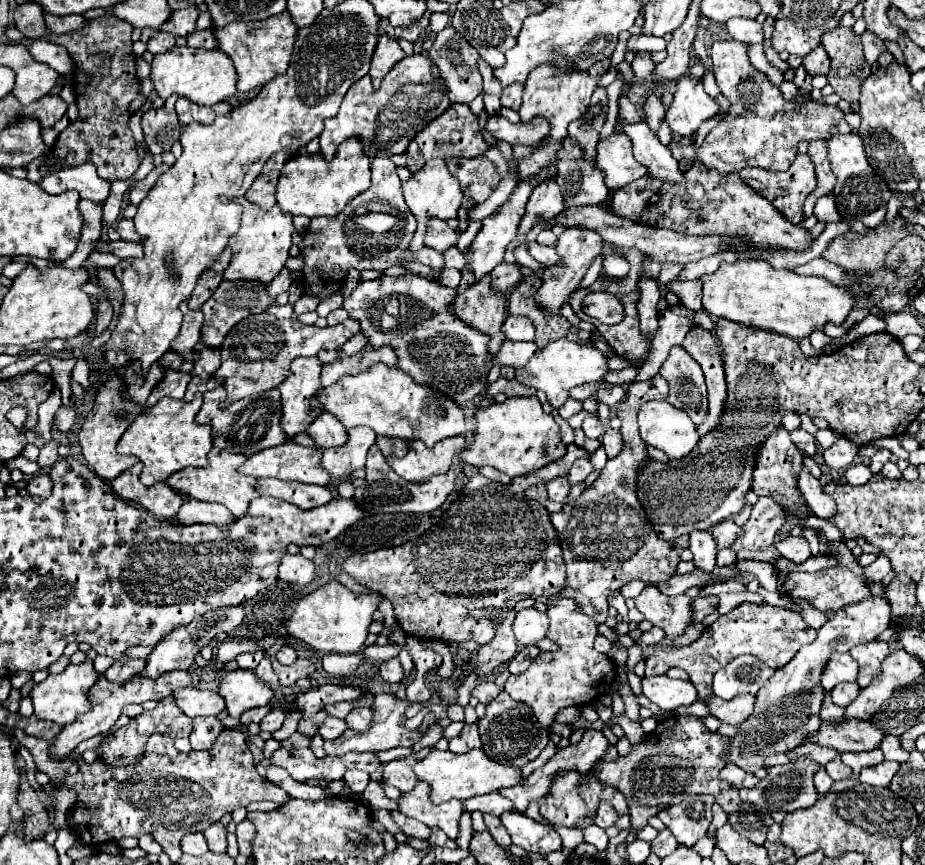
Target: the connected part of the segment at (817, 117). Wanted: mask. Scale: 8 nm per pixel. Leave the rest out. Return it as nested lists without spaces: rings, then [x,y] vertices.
[[[718,40],[710,48],[710,58],[714,64],[714,76],[718,82],[720,92],[730,100],[730,112],[720,120],[720,124],[704,138],[700,146],[696,144],[683,144],[672,141],[667,147],[671,150],[676,160],[690,160],[690,162],[700,162],[704,168],[716,168],[720,174],[728,176],[732,172],[740,172],[740,168],[754,166],[754,168],[770,168],[770,170],[782,170],[790,168],[792,160],[796,158],[798,152],[798,142],[802,140],[828,140],[836,134],[850,134],[852,128],[844,120],[844,112],[834,106],[834,104],[822,104],[816,100],[804,100],[802,104],[796,100],[786,100],[776,88],[766,74],[756,70],[748,56],[746,56],[746,46],[736,40]]]

